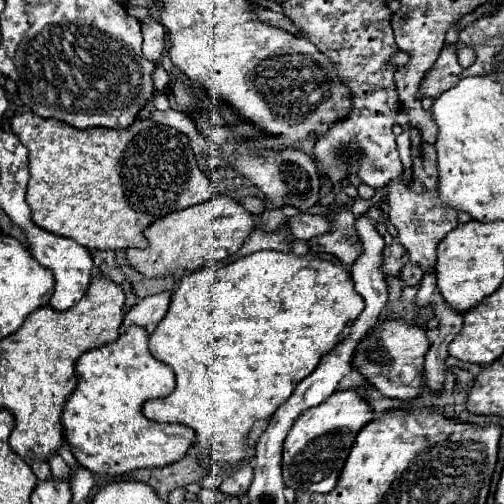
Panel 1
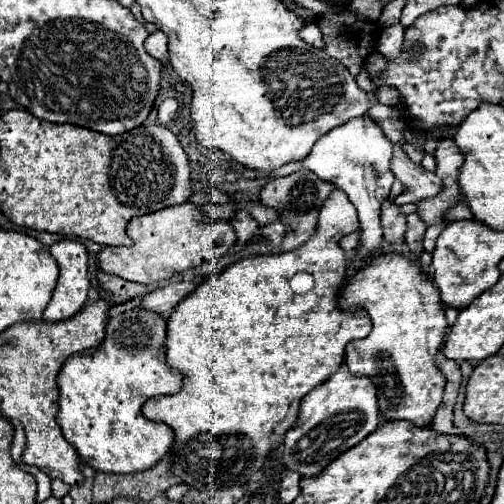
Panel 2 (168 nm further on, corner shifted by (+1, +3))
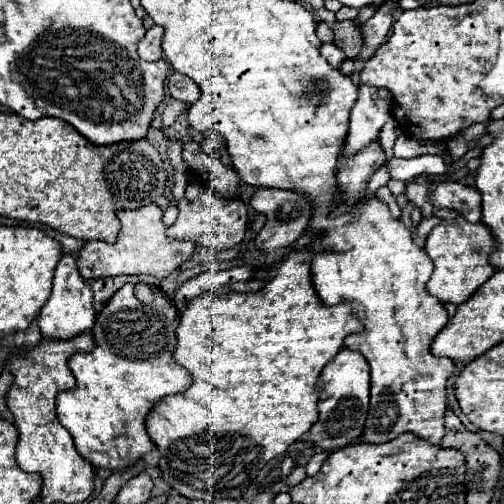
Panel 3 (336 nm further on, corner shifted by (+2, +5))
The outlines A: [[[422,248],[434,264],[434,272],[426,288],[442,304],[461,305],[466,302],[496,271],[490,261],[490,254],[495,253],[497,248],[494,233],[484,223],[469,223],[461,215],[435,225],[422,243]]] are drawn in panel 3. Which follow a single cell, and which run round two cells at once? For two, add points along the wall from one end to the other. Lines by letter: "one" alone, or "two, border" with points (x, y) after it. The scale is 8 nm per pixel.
A: one

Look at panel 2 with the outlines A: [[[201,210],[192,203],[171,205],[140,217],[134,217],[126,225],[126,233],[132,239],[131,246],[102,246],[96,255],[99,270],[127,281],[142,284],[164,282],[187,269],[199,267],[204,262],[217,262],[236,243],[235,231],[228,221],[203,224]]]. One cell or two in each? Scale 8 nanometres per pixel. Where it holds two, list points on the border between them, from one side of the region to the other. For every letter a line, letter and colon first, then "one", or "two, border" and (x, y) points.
A: one

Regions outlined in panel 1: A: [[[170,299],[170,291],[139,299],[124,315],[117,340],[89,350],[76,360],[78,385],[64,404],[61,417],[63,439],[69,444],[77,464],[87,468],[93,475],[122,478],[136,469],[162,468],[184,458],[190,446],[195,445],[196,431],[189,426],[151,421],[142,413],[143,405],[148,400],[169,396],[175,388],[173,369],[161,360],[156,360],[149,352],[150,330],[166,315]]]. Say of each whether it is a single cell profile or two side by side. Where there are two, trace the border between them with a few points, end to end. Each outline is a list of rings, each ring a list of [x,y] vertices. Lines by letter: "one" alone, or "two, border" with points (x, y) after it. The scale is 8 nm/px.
A: two, border (149, 330), (140, 325), (131, 325), (121, 331)

